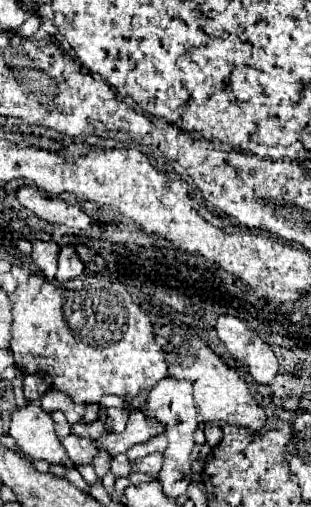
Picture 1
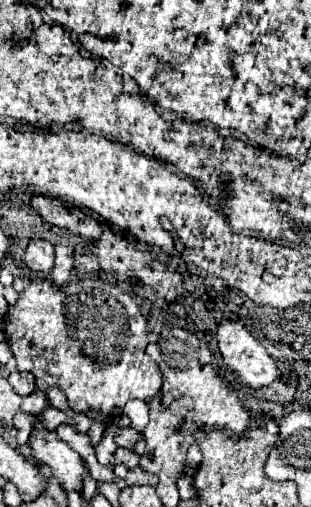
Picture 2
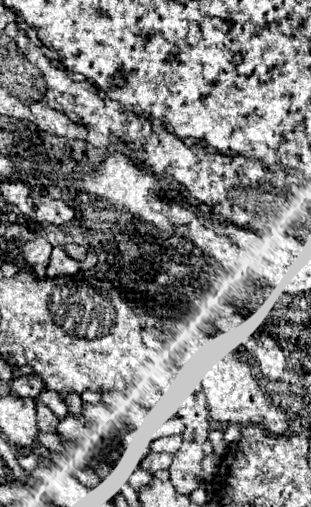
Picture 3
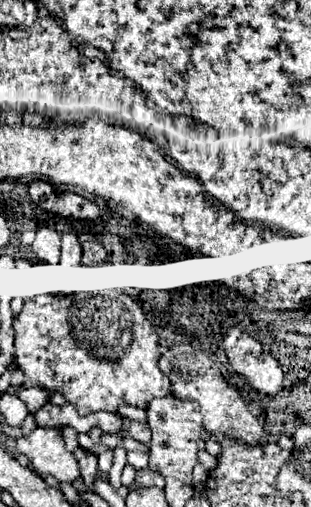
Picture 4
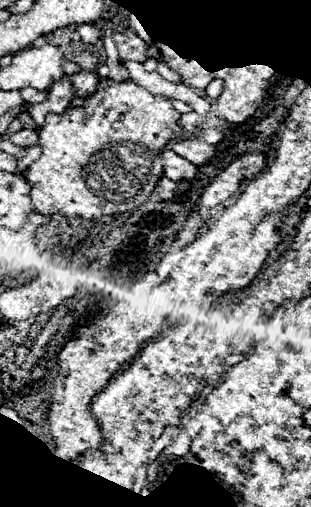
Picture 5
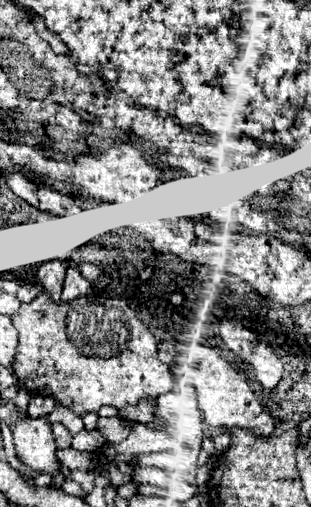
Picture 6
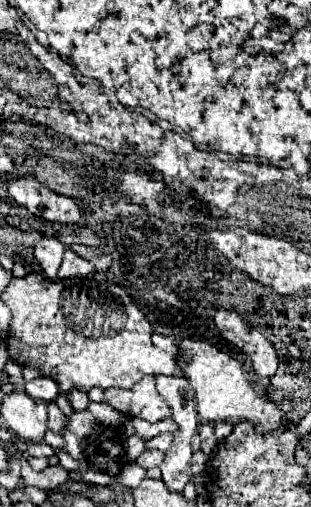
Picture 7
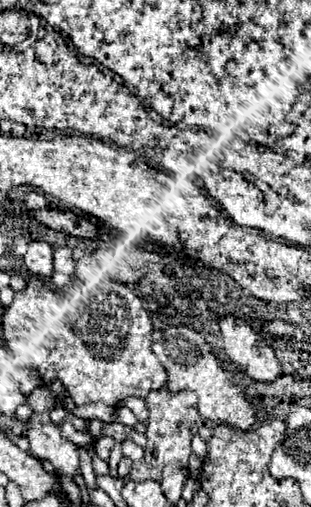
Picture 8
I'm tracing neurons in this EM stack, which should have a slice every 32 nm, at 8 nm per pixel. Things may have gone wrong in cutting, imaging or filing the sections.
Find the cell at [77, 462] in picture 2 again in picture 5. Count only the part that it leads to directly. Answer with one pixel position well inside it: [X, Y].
[38, 68]

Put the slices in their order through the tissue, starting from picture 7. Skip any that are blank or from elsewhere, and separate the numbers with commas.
7, 3, 6, 1, 5, 4, 8, 2

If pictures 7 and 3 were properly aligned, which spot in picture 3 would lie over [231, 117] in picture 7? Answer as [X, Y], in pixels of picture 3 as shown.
[219, 115]

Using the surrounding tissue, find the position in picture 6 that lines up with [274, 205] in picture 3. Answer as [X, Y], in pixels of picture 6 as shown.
[287, 207]

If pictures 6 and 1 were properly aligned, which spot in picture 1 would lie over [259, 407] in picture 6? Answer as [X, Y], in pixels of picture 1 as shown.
[254, 402]

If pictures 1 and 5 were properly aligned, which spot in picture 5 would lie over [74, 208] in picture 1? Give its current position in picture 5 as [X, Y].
[226, 197]

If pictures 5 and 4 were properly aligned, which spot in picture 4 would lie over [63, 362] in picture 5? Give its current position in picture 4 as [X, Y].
[300, 304]

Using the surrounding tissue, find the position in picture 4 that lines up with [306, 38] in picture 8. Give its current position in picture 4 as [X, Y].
[301, 21]

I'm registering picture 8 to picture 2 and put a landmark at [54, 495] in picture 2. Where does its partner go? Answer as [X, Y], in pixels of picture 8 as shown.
[57, 492]

